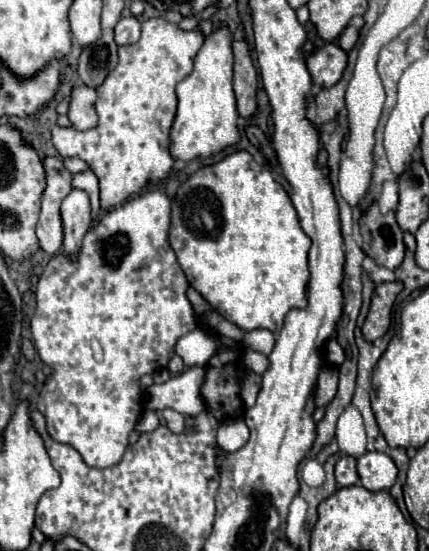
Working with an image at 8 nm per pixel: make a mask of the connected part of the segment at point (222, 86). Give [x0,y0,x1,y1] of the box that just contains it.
[171,24,239,160]

